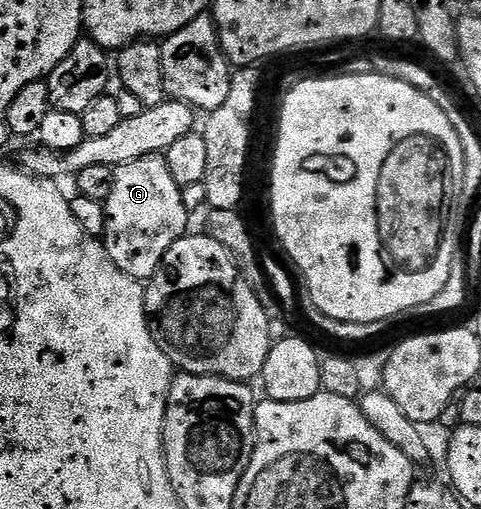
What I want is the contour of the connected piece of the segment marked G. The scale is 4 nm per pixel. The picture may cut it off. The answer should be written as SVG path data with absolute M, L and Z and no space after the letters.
M154 153L145 155L145 159L133 159L133 163L120 165L115 170L113 191L105 204L107 222L101 240L109 259L133 280L150 281L169 247L188 232L189 214L183 202L183 191L173 183L173 175L169 175L166 156Z

